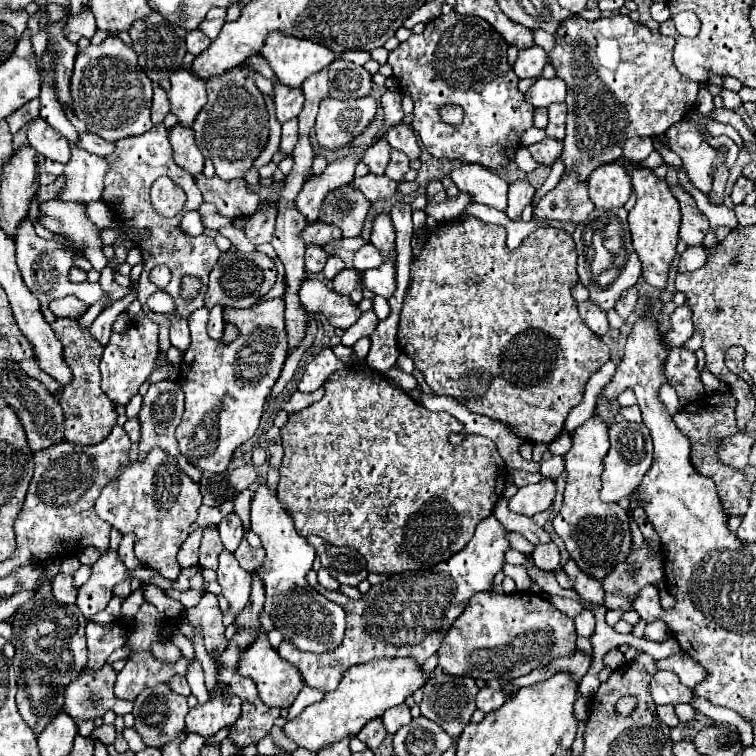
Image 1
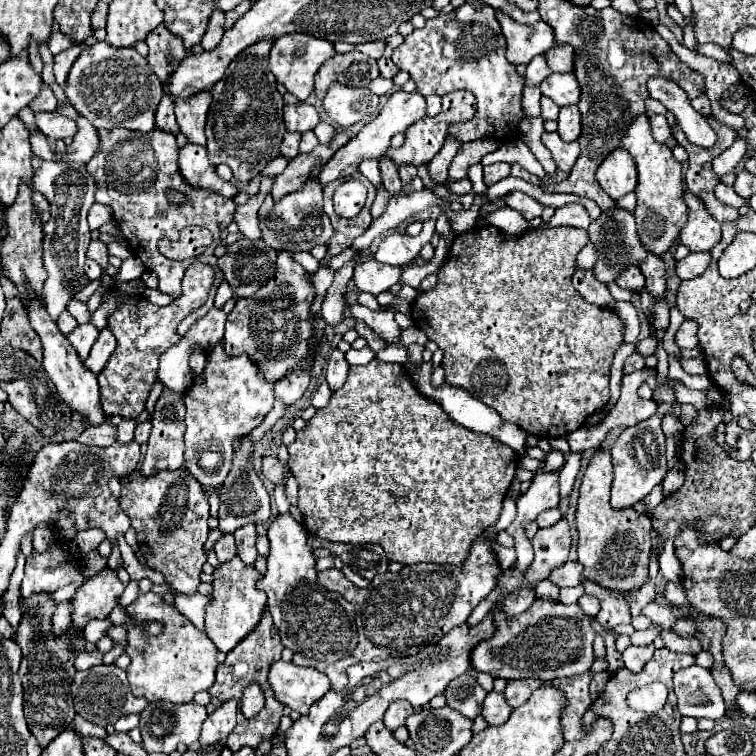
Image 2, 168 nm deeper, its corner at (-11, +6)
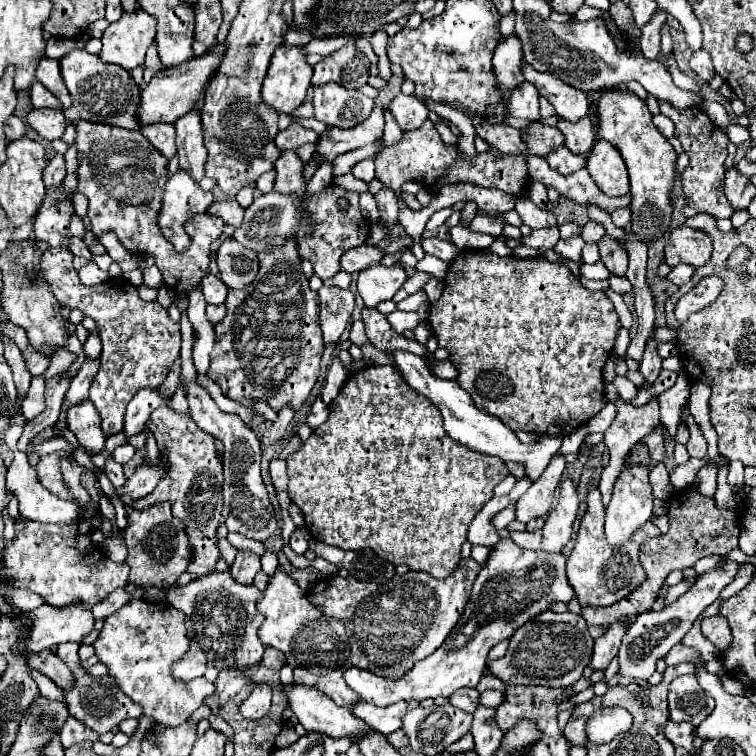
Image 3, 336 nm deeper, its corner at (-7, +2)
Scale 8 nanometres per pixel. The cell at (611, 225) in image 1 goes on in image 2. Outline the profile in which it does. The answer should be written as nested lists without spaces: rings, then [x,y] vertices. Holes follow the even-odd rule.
[[[614,206],[614,210],[610,214],[602,212],[600,218],[590,224],[588,234],[590,234],[590,242],[594,244],[596,254],[598,254],[598,260],[594,264],[594,272],[596,272],[594,276],[602,284],[616,282],[616,278],[622,270],[626,270],[630,266],[640,266],[648,256],[648,250],[642,246],[642,242],[636,234],[634,214],[630,210],[620,208],[620,206]]]

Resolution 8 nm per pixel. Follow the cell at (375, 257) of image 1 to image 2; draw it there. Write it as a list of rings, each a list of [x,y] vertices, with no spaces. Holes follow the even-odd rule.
[[[426,220],[422,232],[416,238],[402,236],[398,232],[386,236],[378,244],[378,250],[372,254],[372,258],[378,262],[384,262],[384,264],[392,264],[392,266],[410,262],[412,258],[416,258],[420,254],[420,248],[430,242],[430,238],[434,234],[434,224],[436,224],[436,220]]]

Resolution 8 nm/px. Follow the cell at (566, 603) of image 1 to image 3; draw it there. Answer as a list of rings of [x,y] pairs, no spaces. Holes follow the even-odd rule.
[[[694,486],[682,492],[674,492],[670,498],[670,530],[662,536],[648,538],[640,544],[640,564],[646,570],[646,580],[620,602],[608,608],[582,608],[582,616],[588,624],[614,624],[620,618],[632,618],[642,612],[652,610],[652,604],[658,598],[658,592],[672,570],[684,570],[694,566],[696,560],[708,554],[726,556],[730,550],[738,548],[738,534],[740,534],[740,510],[718,510],[714,498],[704,498]]]

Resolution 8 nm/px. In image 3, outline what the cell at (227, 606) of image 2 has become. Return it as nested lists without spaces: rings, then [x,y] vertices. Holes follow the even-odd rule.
[[[212,572],[192,580],[188,586],[166,590],[166,602],[186,614],[186,632],[190,640],[188,652],[172,666],[172,676],[178,680],[194,680],[204,676],[206,668],[216,666],[246,670],[262,660],[264,646],[258,640],[258,628],[264,614],[256,610],[262,592],[256,586],[240,586],[230,572]]]

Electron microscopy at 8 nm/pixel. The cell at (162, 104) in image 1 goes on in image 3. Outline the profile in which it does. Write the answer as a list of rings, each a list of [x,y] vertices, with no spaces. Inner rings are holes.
[[[156,124],[156,126],[144,126],[140,130],[148,142],[166,158],[170,160],[176,154],[176,144],[174,144],[174,126],[172,124]]]

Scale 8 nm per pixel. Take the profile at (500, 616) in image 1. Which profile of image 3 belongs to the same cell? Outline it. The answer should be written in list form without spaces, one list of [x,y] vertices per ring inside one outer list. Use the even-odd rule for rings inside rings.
[[[552,610],[540,614],[540,620],[532,620],[524,624],[512,636],[508,652],[502,660],[494,660],[488,664],[490,672],[506,684],[534,684],[548,688],[566,688],[582,678],[584,668],[592,660],[594,640],[588,632],[588,626],[582,616],[572,612],[556,614]]]

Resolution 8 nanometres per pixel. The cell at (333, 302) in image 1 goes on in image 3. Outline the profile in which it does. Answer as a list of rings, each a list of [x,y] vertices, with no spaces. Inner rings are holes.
[[[396,350],[392,352],[394,354],[394,360],[398,364],[398,368],[402,370],[402,376],[406,380],[408,386],[412,386],[412,390],[424,394],[428,400],[432,400],[438,410],[442,412],[442,418],[444,418],[444,430],[448,432],[448,436],[472,450],[478,450],[478,452],[484,452],[484,454],[490,454],[490,456],[498,456],[502,460],[514,460],[518,464],[524,466],[526,470],[526,478],[530,478],[532,482],[536,478],[540,478],[540,474],[546,470],[546,466],[550,464],[552,456],[560,450],[562,446],[562,440],[560,438],[554,438],[554,436],[544,436],[544,444],[542,442],[534,442],[534,444],[522,444],[514,432],[504,426],[504,422],[500,422],[500,418],[496,416],[490,416],[490,414],[484,414],[482,410],[478,410],[472,402],[472,398],[468,396],[468,392],[456,382],[456,380],[442,380],[442,378],[436,378],[428,366],[428,362],[424,362],[424,358],[412,354],[412,352],[404,352],[404,350]]]

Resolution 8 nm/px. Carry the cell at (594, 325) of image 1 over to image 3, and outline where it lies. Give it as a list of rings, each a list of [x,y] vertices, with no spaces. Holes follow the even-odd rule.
[[[574,234],[570,238],[560,238],[558,244],[554,246],[554,252],[562,254],[564,258],[574,260],[576,264],[582,264],[582,260],[580,260],[582,246],[584,246],[584,238],[580,234]]]

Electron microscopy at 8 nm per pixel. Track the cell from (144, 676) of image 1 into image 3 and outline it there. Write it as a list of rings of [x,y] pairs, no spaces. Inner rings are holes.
[[[132,600],[126,606],[122,606],[118,612],[108,616],[104,620],[104,628],[96,642],[92,644],[96,648],[96,656],[102,664],[108,668],[108,676],[116,680],[116,686],[130,696],[136,704],[142,706],[144,716],[156,718],[164,726],[180,726],[186,722],[186,718],[202,706],[202,700],[208,694],[214,694],[214,684],[210,684],[206,678],[196,678],[190,682],[182,682],[172,678],[170,668],[172,664],[186,654],[188,650],[188,636],[184,630],[184,614],[170,606],[168,602],[148,602],[148,600]]]

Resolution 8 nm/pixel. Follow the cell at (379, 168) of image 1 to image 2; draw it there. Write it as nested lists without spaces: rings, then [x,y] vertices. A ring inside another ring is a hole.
[[[382,156],[378,162],[380,162],[380,172],[382,172],[382,186],[392,194],[400,192],[402,182],[398,178],[398,166],[394,166],[394,162],[388,156]]]

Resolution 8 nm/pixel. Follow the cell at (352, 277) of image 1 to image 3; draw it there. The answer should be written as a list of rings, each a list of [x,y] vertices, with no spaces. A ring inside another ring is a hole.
[[[370,266],[358,274],[358,294],[362,296],[364,304],[376,308],[382,300],[392,300],[392,296],[400,290],[400,286],[408,280],[406,270],[402,266]]]

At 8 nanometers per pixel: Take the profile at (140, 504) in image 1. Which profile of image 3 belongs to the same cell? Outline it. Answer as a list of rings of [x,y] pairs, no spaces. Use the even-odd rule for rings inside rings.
[[[168,502],[156,504],[148,510],[126,510],[128,526],[124,530],[124,540],[128,546],[126,564],[130,566],[130,580],[140,588],[160,588],[168,590],[182,572],[186,572],[190,562],[190,546],[184,528],[176,518],[172,518],[172,510]]]

